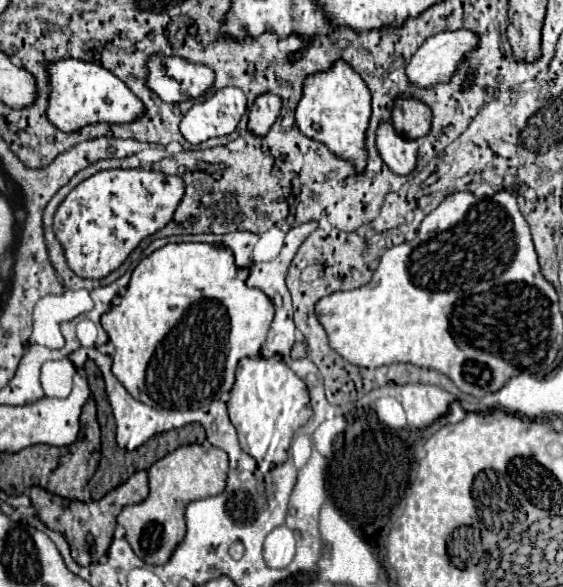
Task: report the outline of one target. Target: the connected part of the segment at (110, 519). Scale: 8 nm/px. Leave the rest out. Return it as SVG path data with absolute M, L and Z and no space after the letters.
M136 472L128 478L128 482L120 484L118 488L110 490L102 500L98 502L80 502L80 500L68 500L62 498L58 494L46 492L44 488L30 488L30 498L32 498L32 506L36 508L40 520L52 528L52 530L60 530L72 550L72 558L80 564L80 566L88 566L90 562L96 562L102 554L106 554L110 542L112 542L112 534L116 528L116 516L120 514L120 510L128 504L138 504L148 496L148 476L146 472Z

